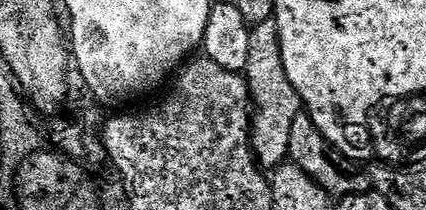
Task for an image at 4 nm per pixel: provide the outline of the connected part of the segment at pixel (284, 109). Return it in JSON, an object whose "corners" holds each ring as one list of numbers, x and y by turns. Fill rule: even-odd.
{"corners":[[276,17,252,27,251,48,247,55,247,68,243,73,246,82,249,83,251,99,249,144,253,147,258,166,276,168,289,158,291,124,295,116,303,110,301,97,297,95,291,80,287,80,287,68,283,68,283,52]]}

